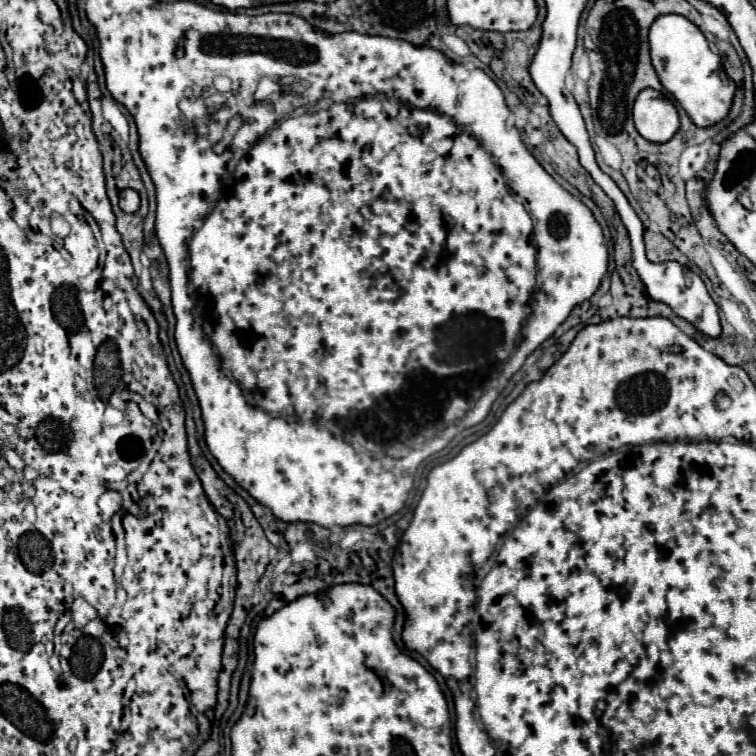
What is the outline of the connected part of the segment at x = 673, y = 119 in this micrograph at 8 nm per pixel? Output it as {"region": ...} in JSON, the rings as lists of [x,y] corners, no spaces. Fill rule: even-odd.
{"region":[[[645,89],[637,95],[633,105],[633,121],[637,131],[653,143],[669,141],[679,129],[675,105],[655,89]]]}

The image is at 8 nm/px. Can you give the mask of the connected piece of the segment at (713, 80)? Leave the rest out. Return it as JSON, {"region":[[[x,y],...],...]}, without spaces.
{"region":[[[659,15],[649,27],[649,47],[661,85],[677,99],[695,125],[709,127],[727,115],[733,101],[735,83],[725,75],[721,57],[709,51],[707,39],[695,23],[683,15]]]}

